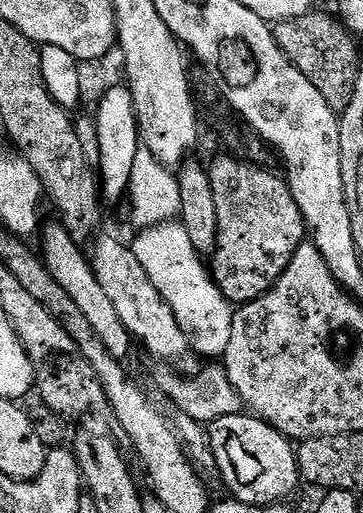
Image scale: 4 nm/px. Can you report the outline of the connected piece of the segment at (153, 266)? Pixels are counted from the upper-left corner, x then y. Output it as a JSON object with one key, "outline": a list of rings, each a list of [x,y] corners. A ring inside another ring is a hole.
{"outline":[[[174,220],[140,231],[136,236],[138,238],[131,242],[135,256],[139,264],[143,264],[143,272],[151,276],[151,284],[159,288],[159,296],[163,296],[171,312],[175,312],[175,320],[189,337],[190,347],[194,351],[198,350],[205,360],[220,359],[227,352],[227,344],[231,341],[235,310],[221,289],[213,283],[210,267],[201,263],[204,262],[202,255],[198,254],[195,244],[191,244],[187,228]]]}

